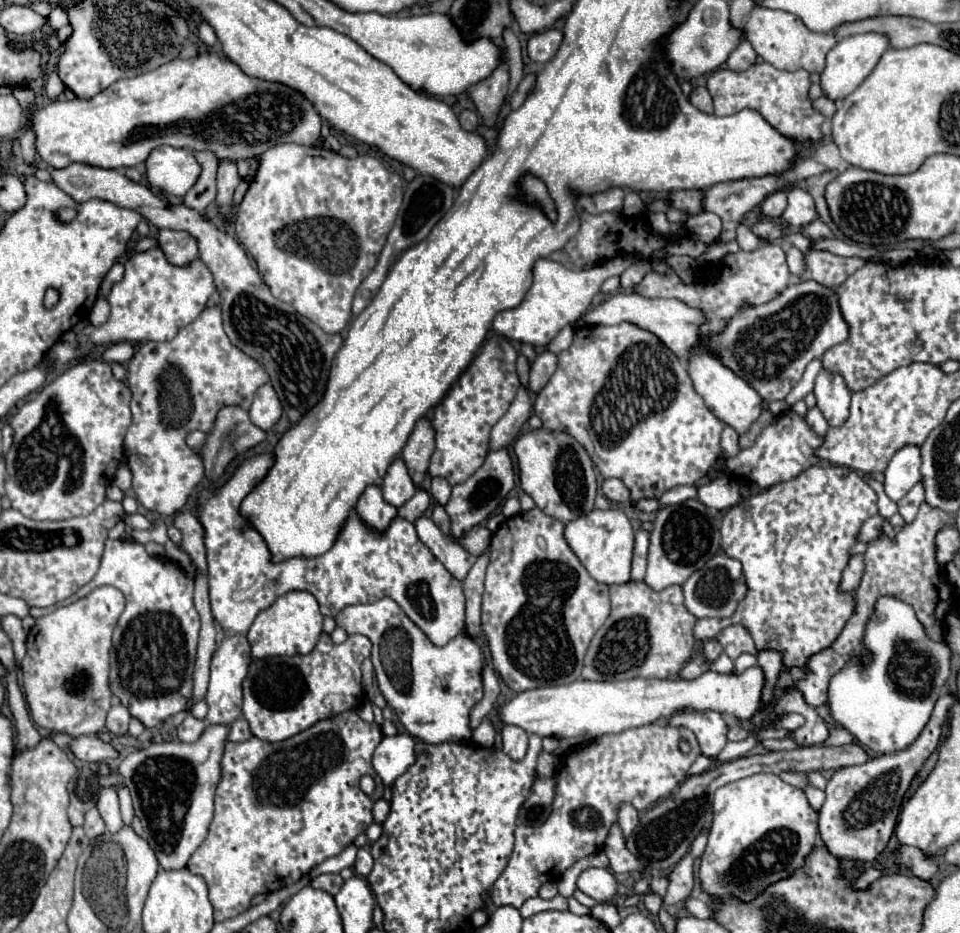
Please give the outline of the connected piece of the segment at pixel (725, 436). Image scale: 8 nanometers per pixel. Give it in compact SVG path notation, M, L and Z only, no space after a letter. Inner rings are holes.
M725 425L723 433L721 433L721 449L725 451L727 457L733 457L733 455L737 455L737 453L741 451L741 449L739 449L739 435L737 435L737 431L735 431L733 427L729 427L729 425Z

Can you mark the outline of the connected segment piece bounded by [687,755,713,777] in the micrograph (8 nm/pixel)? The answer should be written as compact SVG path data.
M699 755L699 757L697 757L697 761L691 765L691 769L687 771L687 777L705 773L705 771L711 767L711 763L713 763L713 759L709 759L709 757L705 757L705 755Z

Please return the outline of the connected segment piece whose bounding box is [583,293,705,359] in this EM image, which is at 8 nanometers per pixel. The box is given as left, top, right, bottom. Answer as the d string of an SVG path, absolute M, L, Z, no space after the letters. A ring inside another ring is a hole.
M617 293L593 307L591 311L587 311L583 315L583 321L585 325L619 325L623 321L633 323L645 331L655 333L677 357L687 359L689 349L699 341L697 329L701 321L705 321L705 317L701 317L699 309L693 309L677 299L647 299L635 293Z

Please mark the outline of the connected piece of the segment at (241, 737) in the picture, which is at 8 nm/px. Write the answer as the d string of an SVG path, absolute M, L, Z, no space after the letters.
M239 717L231 723L231 729L229 729L229 741L247 741L251 737L251 729L249 729L249 723Z

